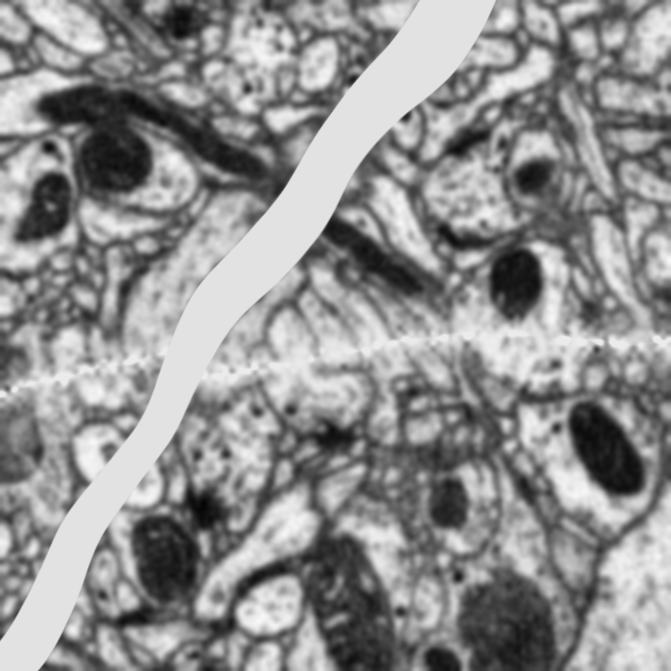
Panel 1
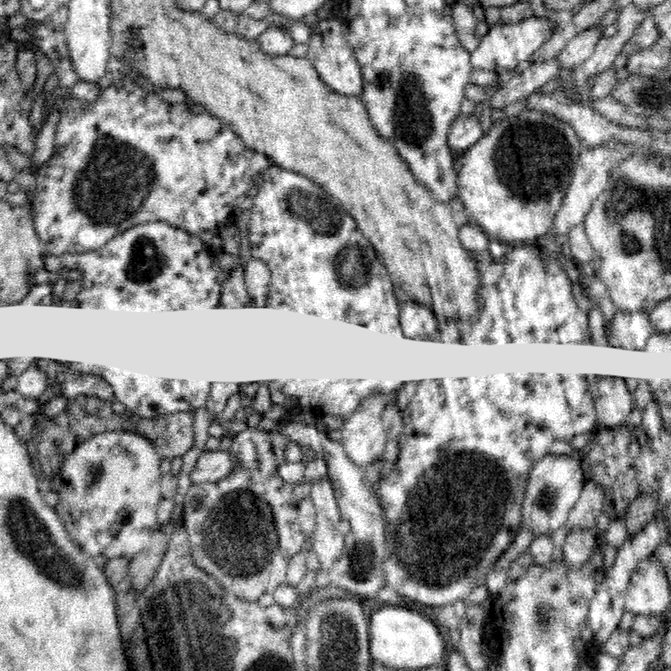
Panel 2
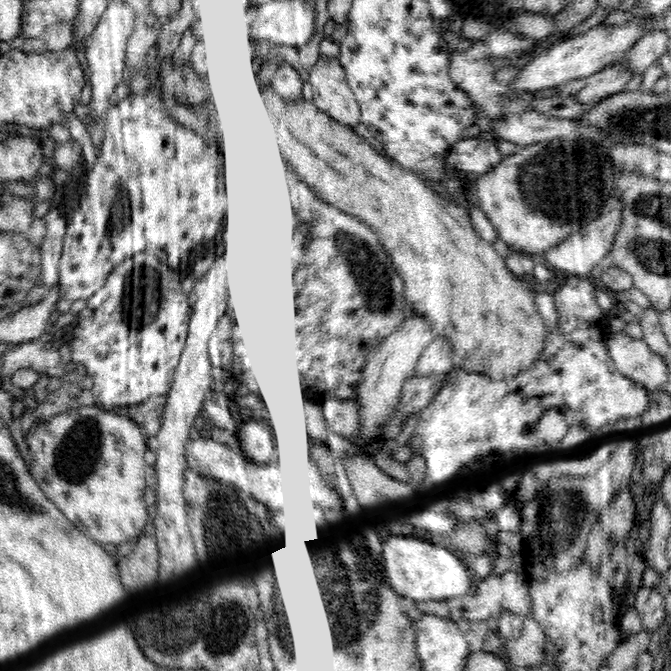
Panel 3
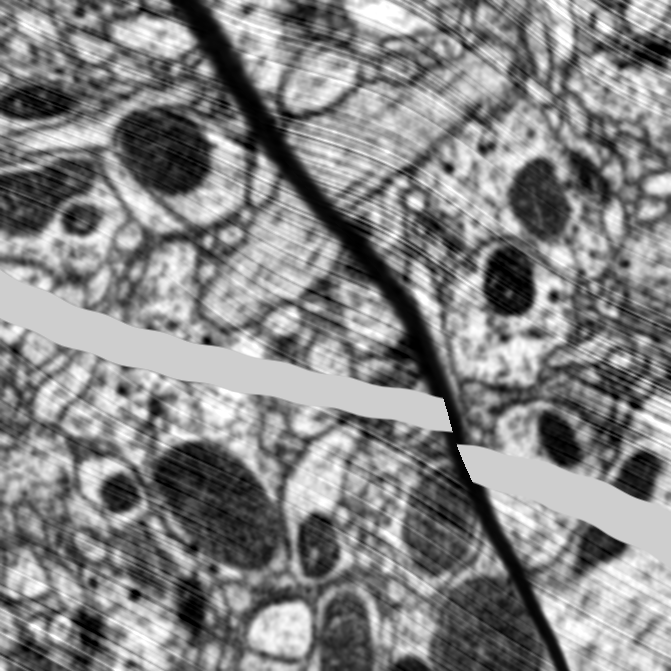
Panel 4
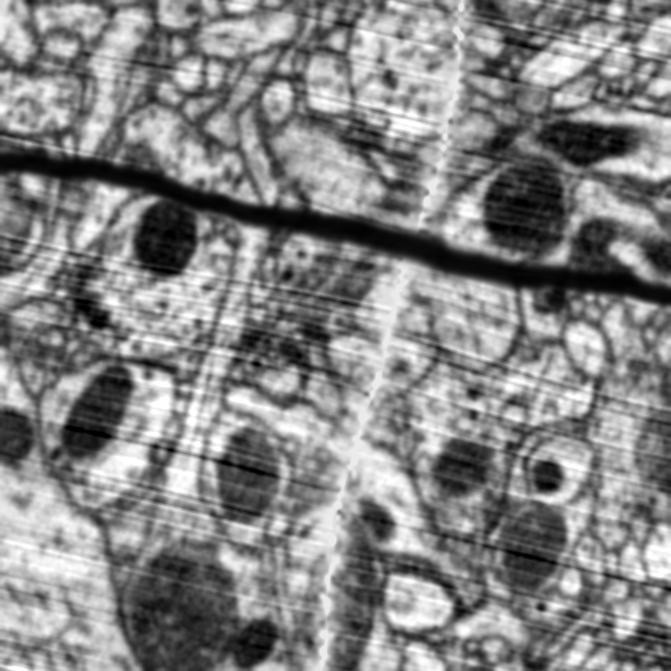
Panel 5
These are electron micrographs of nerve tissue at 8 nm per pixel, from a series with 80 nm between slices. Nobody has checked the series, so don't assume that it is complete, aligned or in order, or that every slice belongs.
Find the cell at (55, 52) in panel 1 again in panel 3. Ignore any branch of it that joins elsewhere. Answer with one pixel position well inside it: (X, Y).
(611, 80)

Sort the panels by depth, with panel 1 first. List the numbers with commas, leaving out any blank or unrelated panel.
1, 5, 3, 4, 2

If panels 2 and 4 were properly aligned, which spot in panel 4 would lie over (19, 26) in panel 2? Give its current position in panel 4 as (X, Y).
(623, 51)

